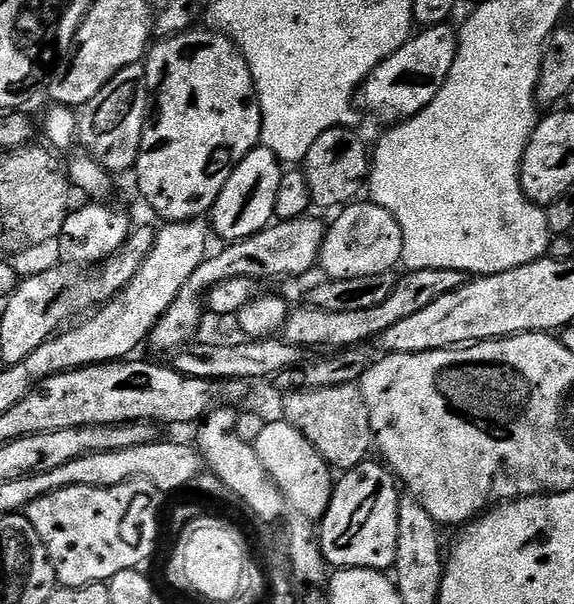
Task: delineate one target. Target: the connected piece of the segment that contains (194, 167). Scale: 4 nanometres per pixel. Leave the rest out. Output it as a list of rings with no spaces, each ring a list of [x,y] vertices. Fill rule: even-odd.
[[[187,31],[167,36],[162,39],[158,46],[155,44],[149,50],[148,56],[144,61],[148,80],[153,86],[152,112],[147,116],[146,127],[142,130],[142,145],[138,149],[138,164],[136,166],[138,189],[142,192],[143,199],[163,217],[161,220],[166,223],[205,218],[213,210],[216,199],[220,195],[224,183],[228,183],[232,171],[252,150],[259,148],[262,139],[262,108],[258,106],[258,99],[254,91],[254,80],[250,74],[248,63],[242,57],[242,52],[236,48],[229,36],[219,35],[214,31],[209,31],[210,33],[198,32]]]

